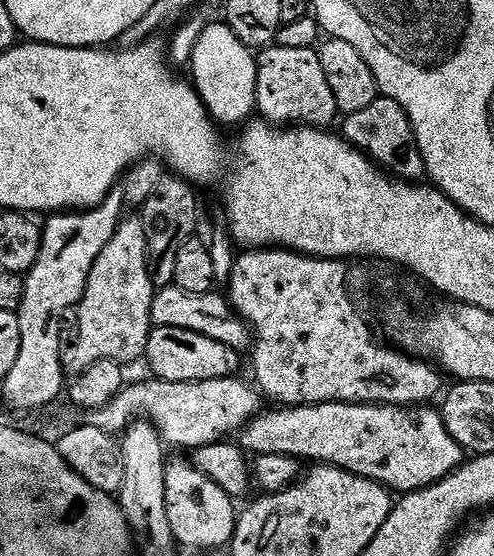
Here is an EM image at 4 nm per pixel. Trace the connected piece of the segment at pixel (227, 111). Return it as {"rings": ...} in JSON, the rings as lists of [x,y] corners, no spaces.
{"rings":[[[222,25],[218,35],[222,39],[204,37],[196,45],[193,66],[198,66],[196,86],[212,119],[219,124],[238,123],[242,125],[255,114],[258,94],[256,93],[256,77],[258,61],[255,52],[246,46],[229,25]]]}

